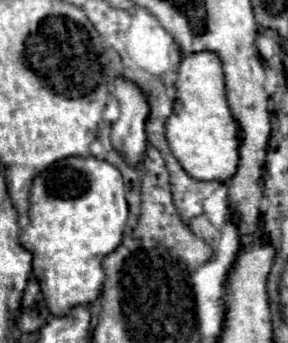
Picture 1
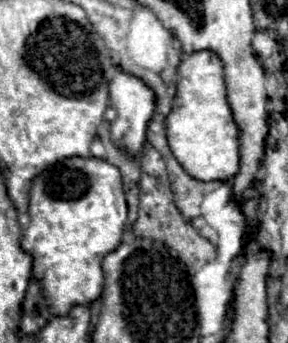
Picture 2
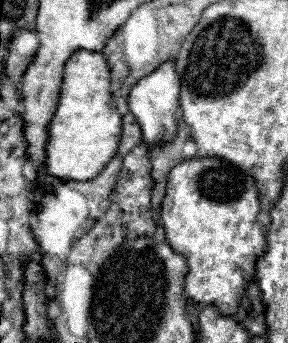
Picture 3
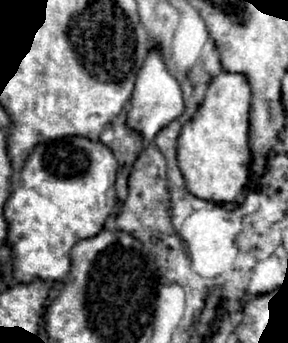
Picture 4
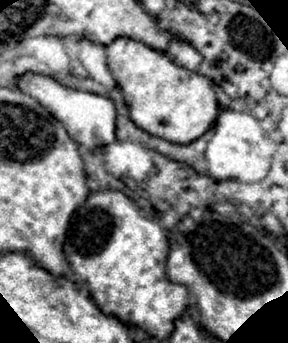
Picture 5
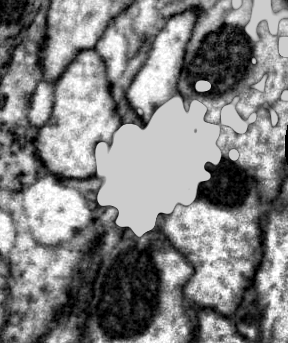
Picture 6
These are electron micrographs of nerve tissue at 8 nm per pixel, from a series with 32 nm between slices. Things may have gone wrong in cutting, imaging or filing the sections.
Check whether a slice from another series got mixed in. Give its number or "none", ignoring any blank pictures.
none

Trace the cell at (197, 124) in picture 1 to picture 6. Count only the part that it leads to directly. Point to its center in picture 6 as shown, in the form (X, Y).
(83, 127)

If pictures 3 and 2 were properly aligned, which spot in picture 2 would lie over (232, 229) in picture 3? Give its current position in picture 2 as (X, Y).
(55, 229)

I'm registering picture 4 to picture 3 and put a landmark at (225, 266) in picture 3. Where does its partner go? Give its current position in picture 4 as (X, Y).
(37, 237)

